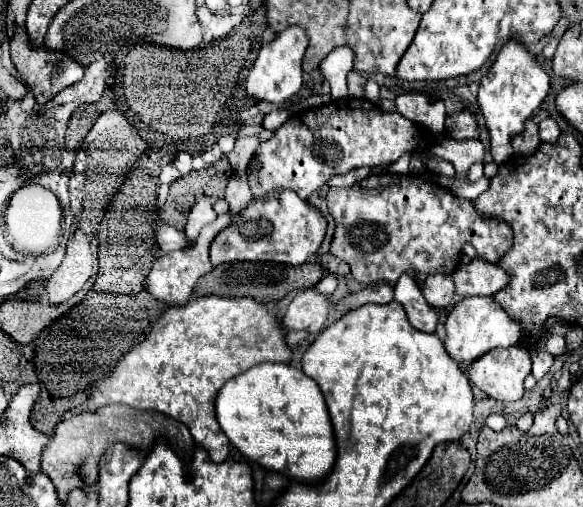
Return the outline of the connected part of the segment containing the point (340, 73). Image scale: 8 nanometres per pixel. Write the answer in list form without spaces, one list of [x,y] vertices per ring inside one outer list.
[[[349,45],[333,49],[321,63],[321,73],[331,85],[331,97],[334,101],[348,96],[347,73],[353,69],[355,51]]]

